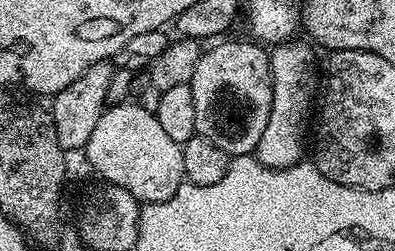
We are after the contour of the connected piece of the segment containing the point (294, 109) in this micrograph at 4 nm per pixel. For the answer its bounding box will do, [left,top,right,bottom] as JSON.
[255,43,319,168]

